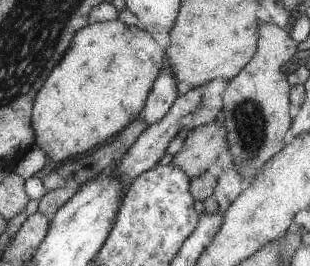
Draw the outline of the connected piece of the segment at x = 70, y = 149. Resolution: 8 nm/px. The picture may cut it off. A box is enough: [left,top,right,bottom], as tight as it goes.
[31,19,166,162]

